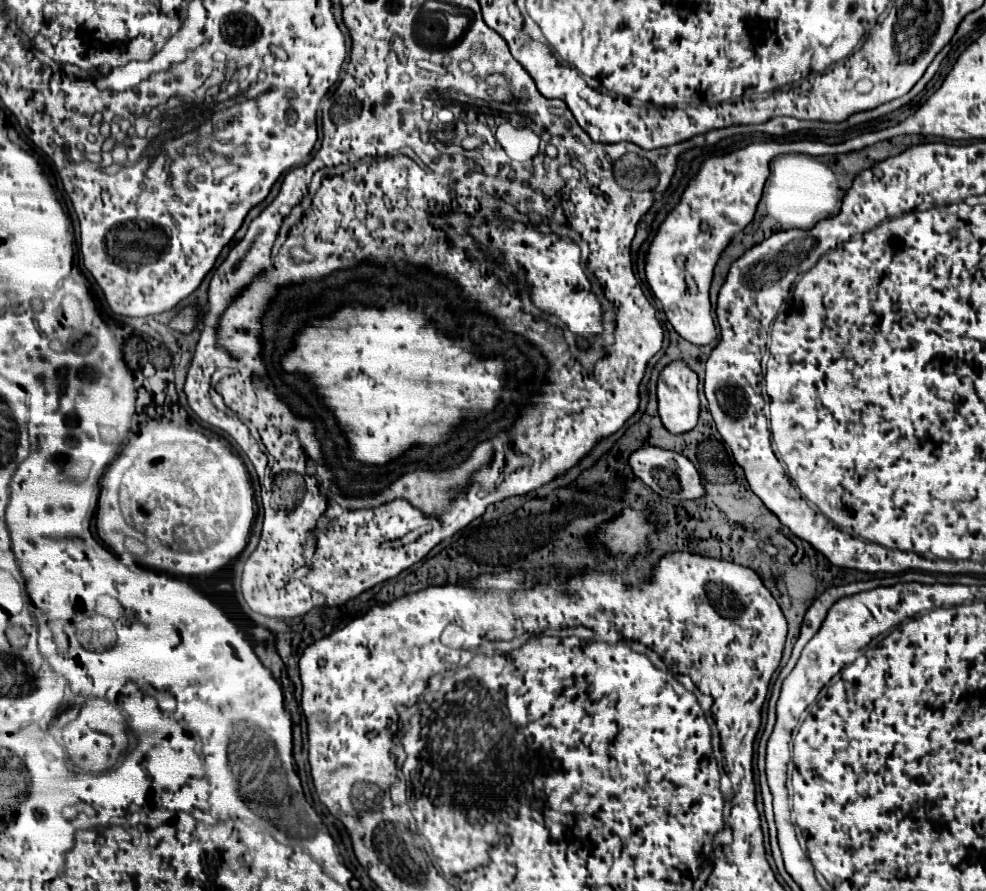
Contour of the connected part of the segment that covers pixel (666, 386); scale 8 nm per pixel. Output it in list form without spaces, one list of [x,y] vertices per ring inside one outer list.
[[[676,360],[658,378],[658,416],[670,434],[686,434],[698,424],[698,414],[698,376]]]

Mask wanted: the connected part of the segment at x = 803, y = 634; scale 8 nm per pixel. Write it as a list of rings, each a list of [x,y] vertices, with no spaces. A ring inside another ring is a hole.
[[[856,582],[856,584],[846,584],[846,586],[832,586],[832,588],[828,588],[824,594],[820,594],[820,596],[812,602],[812,606],[808,608],[808,612],[806,612],[806,616],[804,616],[802,630],[800,630],[800,638],[798,638],[798,642],[794,644],[794,650],[792,650],[792,656],[790,656],[788,664],[780,670],[780,674],[778,674],[778,678],[776,678],[776,684],[774,684],[774,690],[780,688],[782,680],[784,680],[784,678],[792,672],[792,668],[796,666],[796,660],[800,658],[802,648],[804,648],[806,642],[818,632],[822,620],[826,618],[828,608],[830,608],[836,600],[840,600],[842,596],[858,594],[858,592],[862,592],[862,590],[866,590],[866,582]]]

